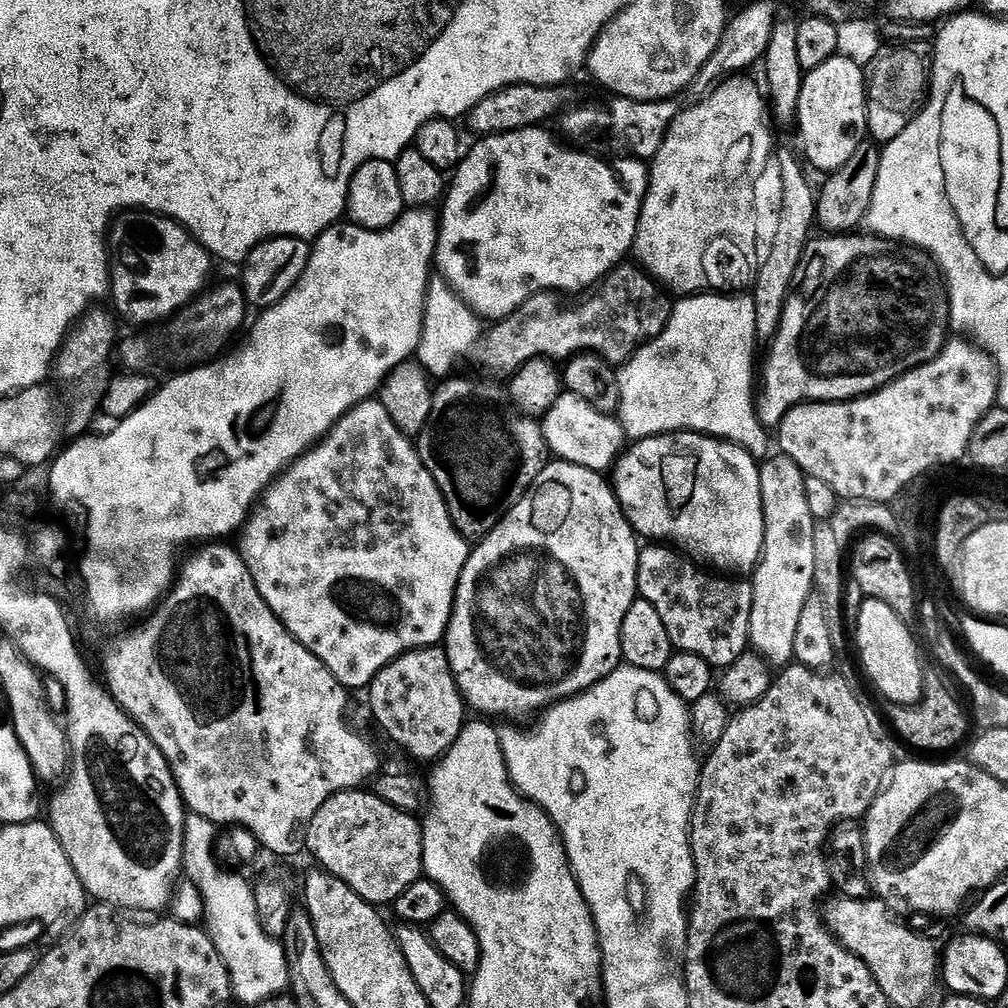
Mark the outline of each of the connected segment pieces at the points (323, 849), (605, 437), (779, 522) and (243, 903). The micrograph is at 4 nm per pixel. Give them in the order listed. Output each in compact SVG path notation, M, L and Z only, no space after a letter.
M349 790L338 792L314 814L306 829L306 848L317 860L316 864L331 875L337 876L357 892L368 904L391 905L406 886L421 879L424 870L424 830L415 815L390 806L375 791Z
M567 390L542 417L542 427L549 453L556 460L565 460L601 474L615 465L626 448L624 426L615 415L599 412L586 402L586 398L578 398L578 394Z
M783 454L773 455L760 464L760 489L762 490L762 514L764 515L764 553L756 565L750 583L754 594L752 621L748 635L756 655L764 657L769 665L784 666L794 657L794 634L798 630L798 617L802 606L814 594L814 530L818 521L810 514L810 502L806 502L804 471Z
M188 812L184 817L183 875L202 894L204 919L208 937L214 942L226 970L230 974L232 995L244 1004L258 1006L262 1002L287 993L290 969L284 945L266 934L260 921L260 904L256 889L218 859L218 825L202 814Z

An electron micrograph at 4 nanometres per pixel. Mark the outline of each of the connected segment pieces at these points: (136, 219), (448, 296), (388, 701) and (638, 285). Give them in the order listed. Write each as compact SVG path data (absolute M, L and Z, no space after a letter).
M128 210L123 214L117 215L109 233L108 233L108 251L110 253L110 271L112 274L112 287L110 289L110 300L116 303L115 311L120 311L119 319L121 321L129 320L132 324L156 324L159 320L167 321L169 318L175 317L177 314L185 311L186 308L209 287L208 279L212 276L212 264L214 265L214 257L188 229L175 220L170 220L166 216L157 216L155 212L145 212L143 210Z
M436 278L431 281L428 289L428 305L424 311L424 333L418 349L418 362L425 368L429 376L433 378L447 377L453 371L451 368L463 356L471 354L472 347L475 344L477 347L482 340L480 323L482 323L481 317L447 280Z
M440 646L402 654L372 679L366 695L381 730L416 760L439 761L454 746L466 723L464 695L456 685L448 653Z
M625 262L623 264L619 264L616 268L613 268L612 271L608 273L608 275L607 275L606 279L603 281L603 283L601 283L599 285L599 287L597 287L595 289L595 291L593 291L591 294L585 295L583 298L580 298L580 299L585 298L585 300L580 300L577 302L577 304L568 304L565 306L565 308L556 308L555 302L552 301L550 298L551 295L541 294L538 296L530 297L530 299L527 300L525 302L525 304L523 304L519 310L517 310L514 314L510 314L508 317L505 318L505 320L495 321L495 323L493 323L491 325L492 329L490 329L489 332L487 329L486 335L483 337L483 340L482 340L482 349L484 348L484 364L485 364L485 366L488 368L493 368L493 370L496 372L505 372L505 374L511 374L513 372L518 371L518 369L520 369L522 366L526 366L526 362L530 362L531 360L538 360L538 359L543 358L545 360L550 360L553 362L567 362L567 361L571 360L572 357L580 355L581 352L593 352L594 355L600 356L604 360L609 360L610 363L617 365L617 366L623 366L623 365L627 364L628 359L631 358L632 355L635 354L635 352L637 352L637 350L639 350L639 348L643 346L643 344L648 343L649 340L652 340L658 334L662 334L662 330L664 329L665 326L668 325L668 320L672 317L672 310L674 307L673 301L670 299L669 293L667 291L665 291L665 289L663 287L661 287L661 285L659 283L657 283L657 281L653 280L652 277L649 276L648 273L645 272L643 268L637 266L635 263L632 263L633 265L631 263L632 262Z

